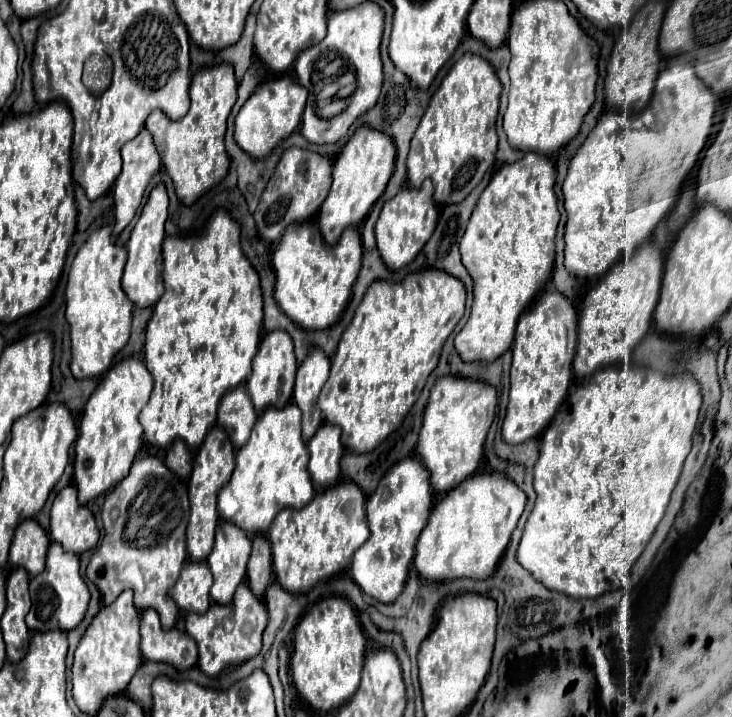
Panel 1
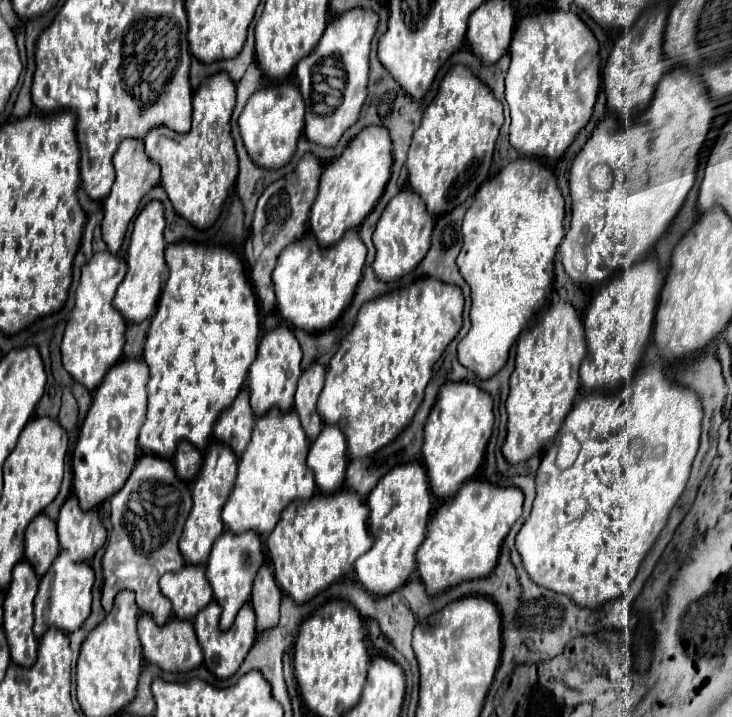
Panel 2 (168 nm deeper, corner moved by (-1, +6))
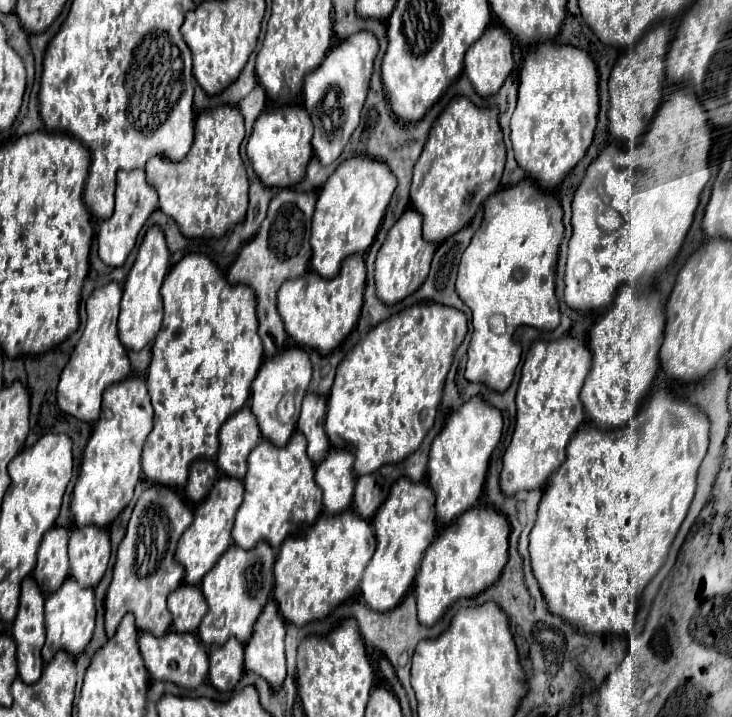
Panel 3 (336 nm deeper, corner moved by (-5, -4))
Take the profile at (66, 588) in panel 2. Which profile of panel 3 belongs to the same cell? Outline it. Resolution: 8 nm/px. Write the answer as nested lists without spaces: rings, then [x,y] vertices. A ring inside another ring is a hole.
[[[66,578],[64,584],[52,592],[44,602],[44,628],[46,628],[46,642],[42,648],[44,662],[50,662],[58,650],[68,650],[68,654],[80,654],[94,632],[94,590],[80,586],[74,578]]]

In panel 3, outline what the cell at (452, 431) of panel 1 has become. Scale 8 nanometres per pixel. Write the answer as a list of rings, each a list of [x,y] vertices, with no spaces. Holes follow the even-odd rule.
[[[480,394],[472,396],[448,416],[444,428],[432,442],[428,462],[428,484],[436,494],[436,518],[440,522],[450,522],[458,518],[464,510],[470,510],[478,502],[488,472],[488,460],[500,436],[502,414]]]

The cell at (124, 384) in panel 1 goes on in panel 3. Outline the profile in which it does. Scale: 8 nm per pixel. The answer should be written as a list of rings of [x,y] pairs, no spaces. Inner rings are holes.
[[[128,376],[124,382],[108,386],[104,392],[102,414],[94,424],[92,436],[82,454],[80,474],[72,492],[72,516],[76,526],[108,526],[132,500],[136,484],[142,480],[140,454],[146,436],[152,430],[152,402],[146,380]]]

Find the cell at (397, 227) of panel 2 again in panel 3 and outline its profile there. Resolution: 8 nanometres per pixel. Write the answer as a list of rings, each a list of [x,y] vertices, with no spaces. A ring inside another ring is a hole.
[[[408,208],[390,228],[378,256],[376,256],[376,296],[384,304],[396,304],[402,298],[410,296],[428,276],[432,256],[436,252],[434,242],[422,238],[422,214],[414,208]]]

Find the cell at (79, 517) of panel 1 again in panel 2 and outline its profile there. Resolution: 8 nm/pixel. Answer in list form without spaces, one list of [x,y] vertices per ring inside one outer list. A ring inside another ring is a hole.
[[[70,496],[58,516],[60,546],[76,562],[90,562],[106,542],[106,528],[94,510],[84,512],[76,498]]]

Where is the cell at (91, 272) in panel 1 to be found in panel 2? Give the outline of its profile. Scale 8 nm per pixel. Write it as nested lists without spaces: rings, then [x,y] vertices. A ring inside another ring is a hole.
[[[100,252],[94,254],[88,264],[82,266],[82,278],[76,292],[76,306],[70,314],[64,338],[62,338],[62,364],[66,372],[80,382],[86,390],[94,392],[100,380],[122,358],[126,320],[112,306],[114,292],[126,274],[126,262],[114,254]]]

